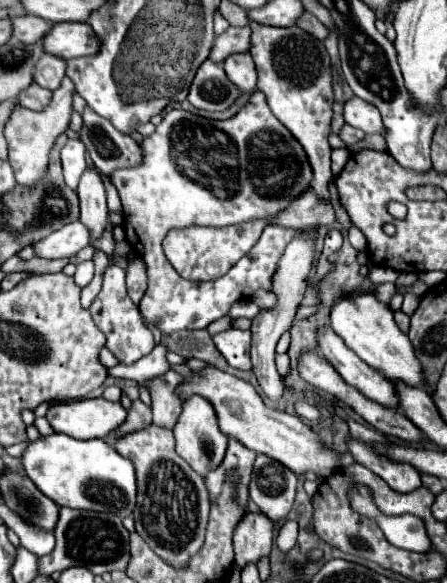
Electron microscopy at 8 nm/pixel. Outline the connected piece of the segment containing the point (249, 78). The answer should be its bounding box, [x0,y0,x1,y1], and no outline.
[224,53,256,93]

